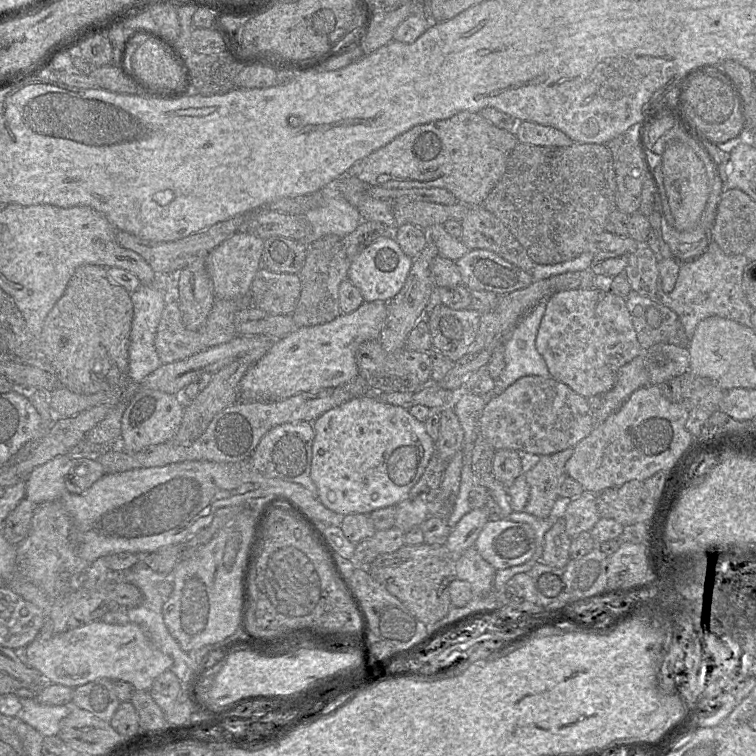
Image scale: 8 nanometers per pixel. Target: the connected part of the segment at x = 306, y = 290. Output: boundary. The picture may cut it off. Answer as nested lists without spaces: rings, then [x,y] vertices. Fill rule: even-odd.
[[[326,235],[307,243],[307,256],[298,273],[301,293],[292,318],[298,328],[325,324],[341,314],[339,306],[339,286],[347,278],[350,266],[343,237]]]

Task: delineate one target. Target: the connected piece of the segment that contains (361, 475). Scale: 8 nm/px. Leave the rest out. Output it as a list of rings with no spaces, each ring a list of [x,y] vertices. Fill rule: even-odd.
[[[372,394],[354,397],[349,401],[344,402],[340,406],[325,412],[319,418],[313,421],[312,424],[314,428],[314,440],[312,444],[310,478],[317,487],[318,500],[322,503],[322,505],[324,505],[324,507],[333,511],[339,516],[346,516],[348,514],[356,513],[369,515],[375,510],[388,506],[396,506],[406,498],[411,488],[419,481],[431,457],[435,453],[435,442],[428,435],[424,423],[413,417],[408,409],[382,402]]]

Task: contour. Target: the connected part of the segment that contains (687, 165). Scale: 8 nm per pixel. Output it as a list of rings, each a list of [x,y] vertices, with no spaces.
[[[673,140],[662,154],[662,175],[675,229],[678,231],[694,229],[700,221],[710,195],[704,163],[689,145]]]

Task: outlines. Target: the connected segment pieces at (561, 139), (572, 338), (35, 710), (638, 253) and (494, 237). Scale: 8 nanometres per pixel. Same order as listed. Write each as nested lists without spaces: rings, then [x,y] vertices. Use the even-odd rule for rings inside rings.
[[[518,121],[514,133],[518,142],[532,145],[568,147],[574,143],[561,130],[531,121]]]
[[[606,285],[592,289],[562,290],[551,294],[546,299],[546,309],[539,325],[535,346],[546,362],[550,376],[587,399],[610,391],[615,385],[618,370],[642,354],[626,298],[613,294]]]
[[[20,698],[20,702],[22,708],[17,718],[32,726],[44,737],[57,736],[60,721],[71,711],[71,705],[42,705],[29,698]]]
[[[640,244],[629,253],[624,274],[631,284],[632,292],[659,302],[658,259],[646,244]]]
[[[482,205],[470,206],[461,225],[461,241],[469,250],[490,250],[530,273],[536,266],[511,231]]]

